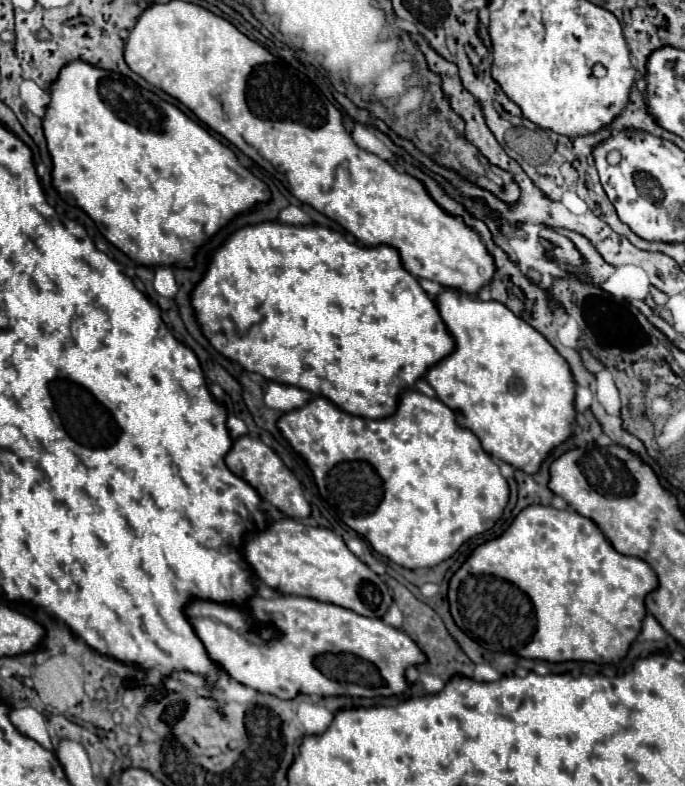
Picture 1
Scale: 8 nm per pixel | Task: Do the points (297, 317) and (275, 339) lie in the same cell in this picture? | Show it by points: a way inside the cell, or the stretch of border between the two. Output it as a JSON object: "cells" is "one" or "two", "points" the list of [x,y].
{"cells":"one","points":[[287,337]]}

